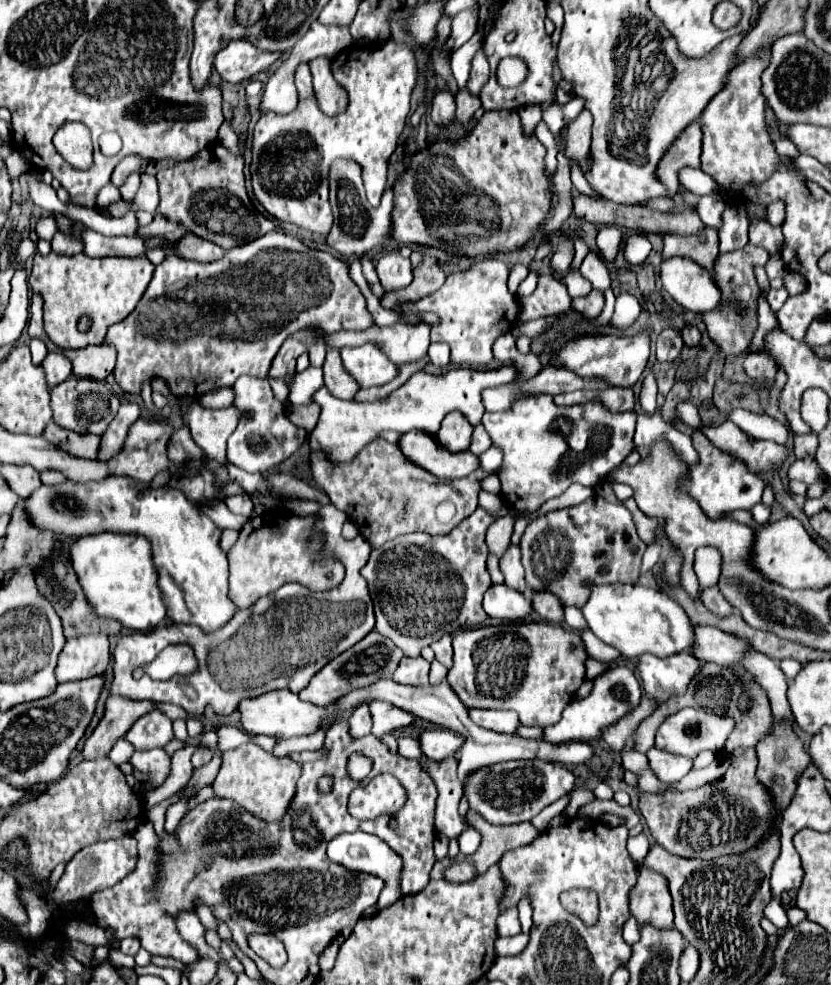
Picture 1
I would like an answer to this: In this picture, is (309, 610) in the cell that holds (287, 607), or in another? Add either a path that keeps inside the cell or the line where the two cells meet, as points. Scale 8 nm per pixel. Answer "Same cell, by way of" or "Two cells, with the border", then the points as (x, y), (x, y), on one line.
Same cell, by way of (298, 607)

